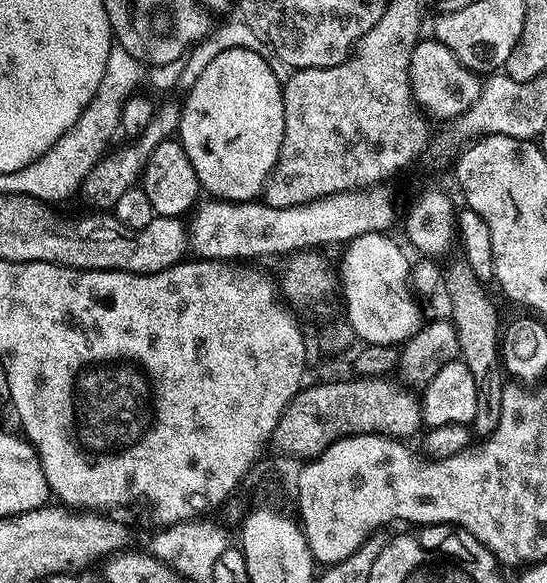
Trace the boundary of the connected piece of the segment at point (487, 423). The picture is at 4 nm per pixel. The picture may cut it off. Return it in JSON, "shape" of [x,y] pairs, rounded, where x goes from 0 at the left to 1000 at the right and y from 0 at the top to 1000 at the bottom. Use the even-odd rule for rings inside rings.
{"shape":[[[854,482],[834,484],[819,497],[819,511],[826,516],[823,551],[837,569],[839,619],[859,631],[859,645],[867,645],[867,666],[874,666],[874,700],[861,729],[872,746],[890,748],[903,741],[903,734],[910,734],[910,720],[918,720],[918,679],[925,660],[925,640],[916,623],[918,569],[907,532],[892,520],[890,508],[870,492],[876,489],[868,482]]]}

